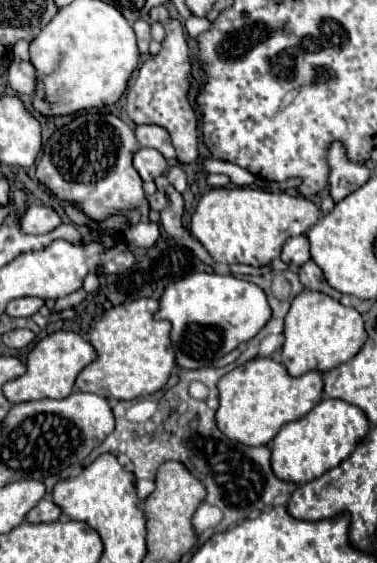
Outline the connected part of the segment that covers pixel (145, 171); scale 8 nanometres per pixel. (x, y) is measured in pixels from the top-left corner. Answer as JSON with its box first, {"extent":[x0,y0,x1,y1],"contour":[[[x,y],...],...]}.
{"extent":[133,149,167,181],"contour":[[[139,149],[133,155],[133,165],[143,181],[153,181],[167,171],[165,157],[155,149]]]}

